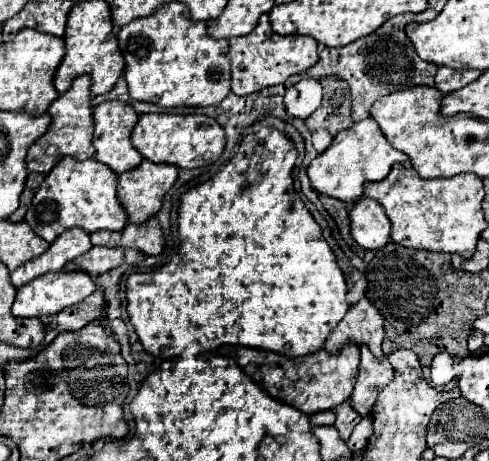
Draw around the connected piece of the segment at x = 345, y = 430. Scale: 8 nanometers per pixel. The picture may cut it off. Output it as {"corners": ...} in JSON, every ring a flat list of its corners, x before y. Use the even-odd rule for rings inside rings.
{"corners":[[345,401,345,403,337,405,337,407,333,409,333,413,337,415,335,429,339,431,341,439,343,439,343,441,347,441,347,439,349,439,349,435,351,435,351,431,353,431,353,427,361,421,361,417,357,417,357,413,351,409,349,401]]}

